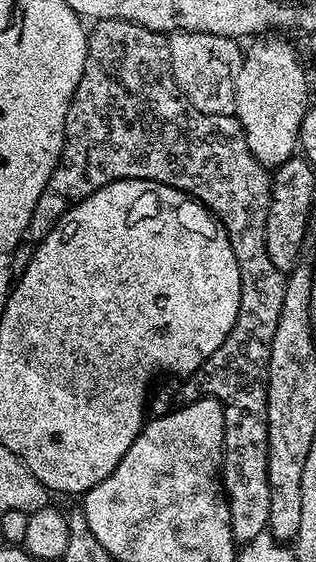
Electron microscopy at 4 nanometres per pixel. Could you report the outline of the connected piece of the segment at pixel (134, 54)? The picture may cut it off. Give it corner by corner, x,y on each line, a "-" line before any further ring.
101,20
87,34
85,70
81,74
81,82
77,82
77,90
73,94
71,105
69,106
69,114
65,118
63,152
59,155
57,166
53,170
53,174
41,194
41,198
37,198
37,206
33,206
33,214
29,218
29,226
26,230
26,235
32,241
38,242
45,239
49,234
49,230
53,230
53,226
57,226
57,222
67,213
67,209
72,204
78,204
79,201
89,198
89,194
93,194
105,187
106,184
112,184
118,180
152,180
158,184
175,188
178,192
185,192
188,196
198,200
222,224
227,232
229,242
233,246
233,254
237,258
237,266
241,270
241,306
237,310
237,322
233,322
233,330
229,330
225,342
221,342
221,346
216,352
205,361
197,379
203,383
203,388
207,391
204,393
210,399
217,401
223,408
221,483
227,497
231,533
236,542
243,546
268,529
269,506
271,505
271,495
269,494
269,430
267,429
267,371
269,370
269,354
273,346
273,334
277,334
277,318
281,318
281,306
285,302
285,286
287,285
287,276
273,266
273,261
269,258
269,250
265,250
265,222
269,218
272,179
272,173
264,168
261,162
257,162
257,158
249,150
249,142
245,138
241,122
234,115
205,114
201,110
197,110
197,106
193,106
193,102
189,102
189,98
179,89
177,82
173,78
169,46
167,45
167,36
164,33
154,32
145,26
134,24
128,20

